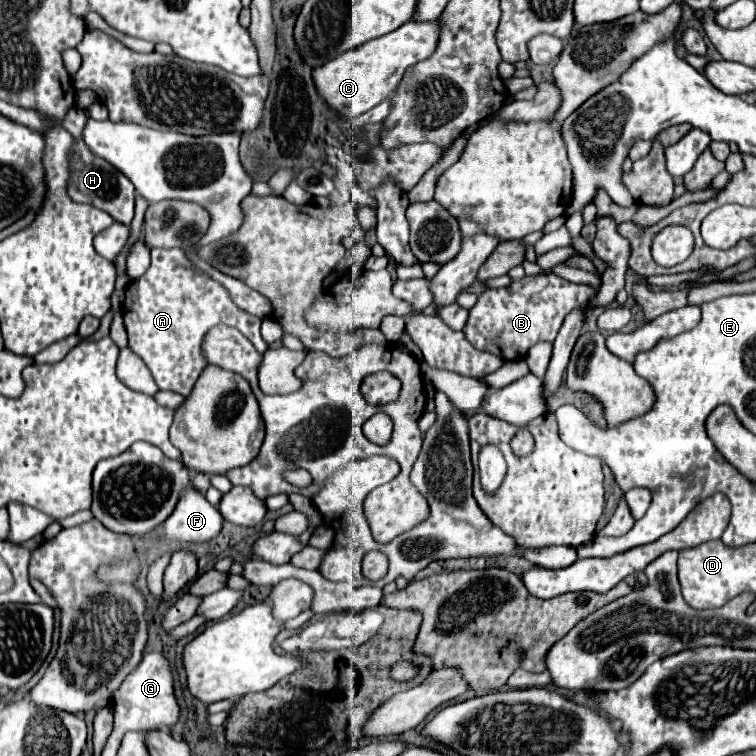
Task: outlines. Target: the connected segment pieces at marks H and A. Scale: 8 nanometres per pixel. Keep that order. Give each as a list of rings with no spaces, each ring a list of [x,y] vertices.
[[[72,106],[68,110],[68,114],[60,120],[60,126],[64,126],[76,138],[76,152],[74,152],[74,158],[72,158],[72,164],[70,164],[70,168],[72,168],[70,186],[68,186],[70,196],[76,202],[92,204],[92,206],[108,212],[116,222],[130,226],[130,222],[134,218],[134,186],[122,172],[112,168],[106,160],[94,156],[86,148],[86,144],[82,142],[82,128],[84,128],[84,124],[86,124],[86,114],[78,106]]]
[[[152,248],[150,268],[126,288],[122,314],[130,350],[144,360],[160,390],[172,390],[182,396],[190,396],[198,376],[206,368],[200,344],[212,326],[228,324],[238,328],[260,354],[268,348],[260,336],[262,320],[242,312],[218,282],[194,268],[182,248]]]

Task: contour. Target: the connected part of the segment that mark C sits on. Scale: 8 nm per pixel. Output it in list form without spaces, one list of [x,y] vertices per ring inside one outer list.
[[[410,20],[398,30],[374,38],[354,50],[340,54],[338,58],[326,62],[324,66],[318,66],[312,72],[316,88],[334,110],[350,118],[356,118],[366,110],[374,108],[376,104],[380,104],[382,100],[390,98],[392,92],[396,92],[404,72],[410,66],[426,60],[438,46],[438,40],[440,40],[440,20],[430,20],[430,22]]]

